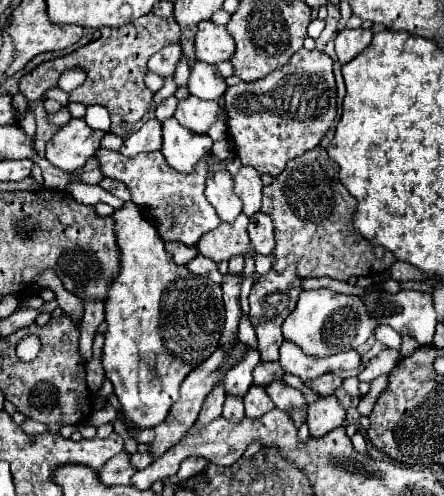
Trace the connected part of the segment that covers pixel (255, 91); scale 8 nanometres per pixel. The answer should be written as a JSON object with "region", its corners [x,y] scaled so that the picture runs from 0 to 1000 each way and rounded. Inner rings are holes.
{"region":[[[678,97],[637,137],[615,141],[606,153],[511,177],[516,274],[547,331],[579,339],[588,351],[628,355],[651,323],[727,282],[759,234],[759,177],[745,133],[745,117],[727,105]],[[592,190],[606,190],[606,214],[588,202]]]}

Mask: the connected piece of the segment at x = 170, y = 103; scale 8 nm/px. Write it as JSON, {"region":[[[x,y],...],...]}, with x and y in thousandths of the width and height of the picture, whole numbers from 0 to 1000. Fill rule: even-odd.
{"region":[[[394,194],[376,198],[376,202],[372,202],[354,222],[349,222],[349,238],[354,238],[358,246],[367,246],[367,242],[385,238],[385,234],[390,234],[390,226],[394,226],[394,218],[399,218],[399,210],[403,210],[403,202],[399,202]]]}

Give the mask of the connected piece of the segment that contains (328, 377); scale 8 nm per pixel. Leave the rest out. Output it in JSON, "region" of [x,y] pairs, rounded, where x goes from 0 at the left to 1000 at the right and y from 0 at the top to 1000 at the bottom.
{"region":[[[741,750],[741,754],[727,754],[727,758],[709,762],[709,766],[691,766],[687,778],[700,782],[705,790],[714,790],[718,798],[736,798],[736,794],[750,794],[768,778],[768,770],[773,766],[759,754]]]}

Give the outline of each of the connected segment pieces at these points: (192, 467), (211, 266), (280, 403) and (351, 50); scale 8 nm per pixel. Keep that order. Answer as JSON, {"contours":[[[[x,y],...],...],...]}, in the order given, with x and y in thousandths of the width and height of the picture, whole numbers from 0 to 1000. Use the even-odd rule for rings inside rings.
{"contours":[[[[426,919],[421,927],[412,927],[412,935],[408,935],[403,952],[399,952],[399,964],[403,964],[403,968],[426,968],[430,960],[457,952],[457,944],[466,944],[466,935],[471,935],[471,931],[457,927],[453,919]]],[[[444,516],[439,524],[430,524],[430,528],[421,532],[421,540],[426,540],[435,552],[444,552],[444,556],[475,560],[484,573],[498,573],[498,565],[502,565],[498,548],[489,544],[489,532],[484,532],[475,520],[466,520],[466,516]]],[[[615,770],[615,774],[606,774],[601,790],[606,790],[610,806],[619,810],[619,819],[628,827],[651,831],[651,823],[687,823],[691,819],[687,798],[669,782],[646,778],[642,770]]],[[[822,56],[764,60],[759,77],[755,77],[755,105],[759,105],[764,125],[782,129],[791,117],[813,109],[831,93],[836,77],[840,77],[840,65],[822,60]]]]}

